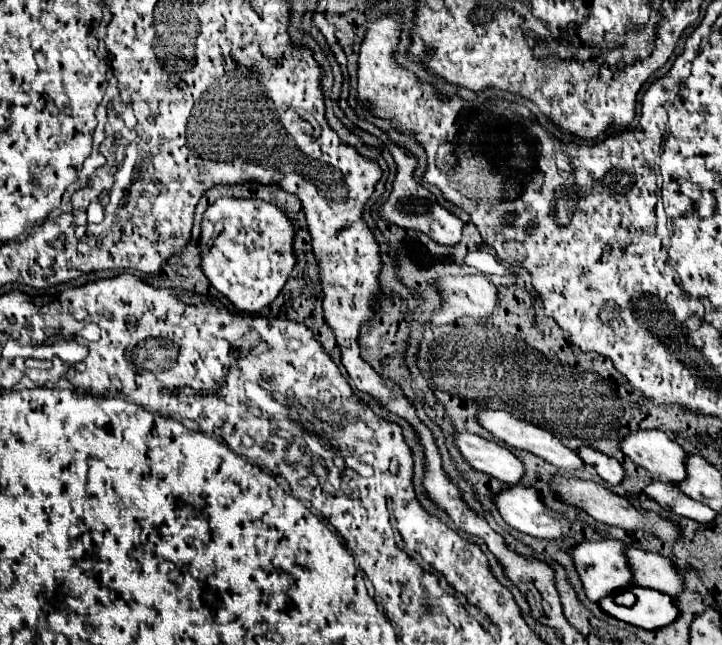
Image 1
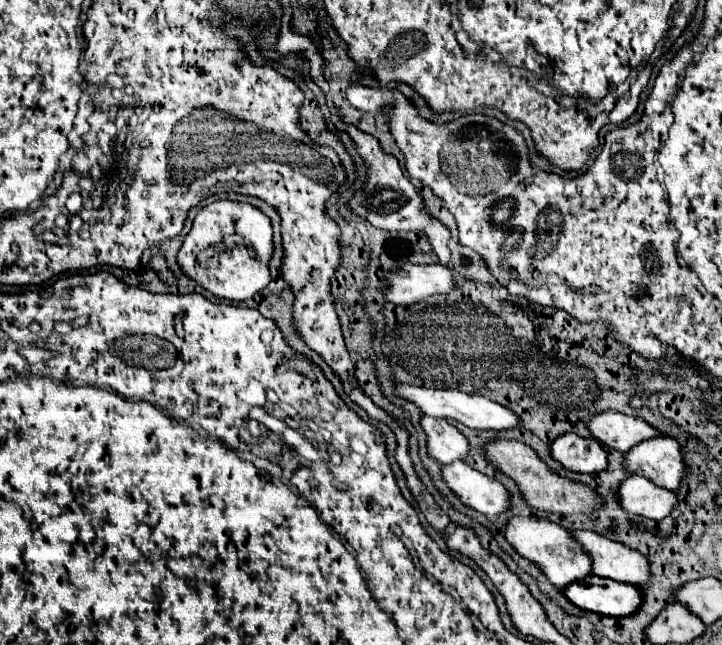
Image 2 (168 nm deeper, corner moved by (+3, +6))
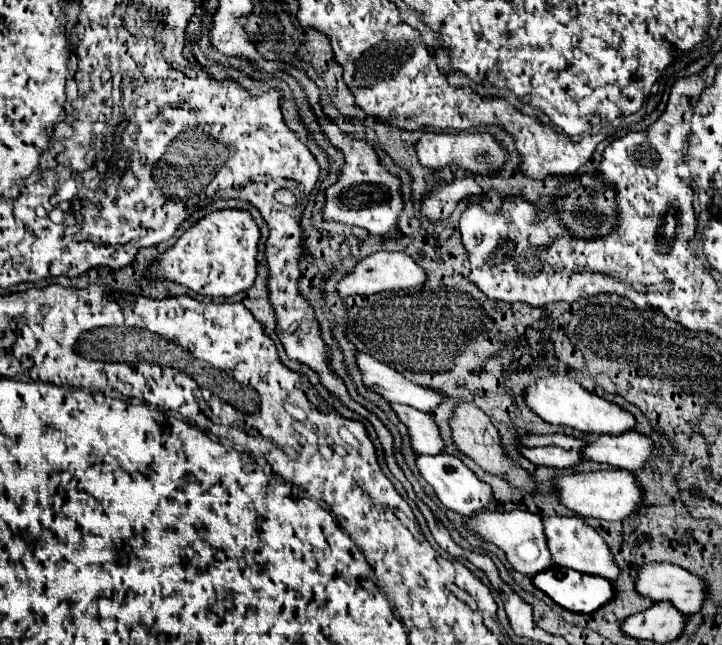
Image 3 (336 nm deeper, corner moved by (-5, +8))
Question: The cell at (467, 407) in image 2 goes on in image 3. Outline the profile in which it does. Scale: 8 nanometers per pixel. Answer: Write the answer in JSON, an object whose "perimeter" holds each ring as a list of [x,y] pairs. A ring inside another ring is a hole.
{"perimeter":[[[361,352],[355,354],[355,364],[363,374],[363,384],[371,392],[383,396],[389,402],[407,404],[421,412],[431,412],[443,400],[441,392],[421,388],[409,382],[399,372],[395,372],[391,366],[375,360],[369,354],[361,354]]]}

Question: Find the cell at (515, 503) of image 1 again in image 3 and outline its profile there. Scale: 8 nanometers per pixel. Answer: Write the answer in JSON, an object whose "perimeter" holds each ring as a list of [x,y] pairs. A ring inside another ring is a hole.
{"perimeter":[[[439,454],[439,456],[417,456],[415,464],[419,468],[419,474],[431,484],[435,496],[441,500],[441,504],[445,508],[451,508],[463,516],[473,514],[479,508],[485,508],[489,504],[489,500],[493,498],[491,486],[483,484],[477,480],[477,476],[457,458],[457,456],[449,456],[449,454]]]}

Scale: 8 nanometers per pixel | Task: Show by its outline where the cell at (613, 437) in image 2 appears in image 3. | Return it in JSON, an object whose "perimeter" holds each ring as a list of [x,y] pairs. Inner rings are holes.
{"perimeter":[[[549,374],[549,376],[537,378],[525,388],[525,400],[531,412],[535,412],[547,424],[569,426],[585,434],[621,434],[625,430],[635,428],[635,418],[629,412],[621,410],[617,404],[593,392],[587,392],[581,384],[577,384],[565,374]]]}

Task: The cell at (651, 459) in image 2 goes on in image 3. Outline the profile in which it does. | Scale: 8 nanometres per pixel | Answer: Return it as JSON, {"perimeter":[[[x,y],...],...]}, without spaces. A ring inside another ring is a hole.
{"perimeter":[[[623,432],[623,436],[597,436],[585,442],[583,460],[591,462],[605,462],[609,466],[637,472],[641,470],[649,458],[657,452],[651,438],[633,432]]]}

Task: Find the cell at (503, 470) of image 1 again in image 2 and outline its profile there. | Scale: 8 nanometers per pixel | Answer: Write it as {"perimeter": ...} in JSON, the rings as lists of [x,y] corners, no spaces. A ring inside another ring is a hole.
{"perimeter":[[[423,416],[421,426],[427,434],[427,448],[429,454],[439,460],[441,464],[447,462],[465,462],[469,456],[469,440],[445,418],[433,418],[433,416]]]}

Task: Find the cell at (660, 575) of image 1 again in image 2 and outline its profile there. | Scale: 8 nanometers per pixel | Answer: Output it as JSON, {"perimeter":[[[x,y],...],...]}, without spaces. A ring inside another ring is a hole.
{"perimeter":[[[575,530],[571,534],[593,558],[595,576],[635,586],[643,586],[651,580],[651,564],[643,554],[639,554],[639,550],[623,546],[621,542],[615,542],[591,530]]]}

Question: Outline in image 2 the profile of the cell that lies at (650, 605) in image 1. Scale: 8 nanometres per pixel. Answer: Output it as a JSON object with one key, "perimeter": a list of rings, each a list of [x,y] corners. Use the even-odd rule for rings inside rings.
{"perimeter":[[[599,576],[583,578],[569,584],[563,588],[563,594],[583,610],[615,618],[631,616],[635,614],[635,610],[639,610],[639,606],[643,606],[641,588]]]}

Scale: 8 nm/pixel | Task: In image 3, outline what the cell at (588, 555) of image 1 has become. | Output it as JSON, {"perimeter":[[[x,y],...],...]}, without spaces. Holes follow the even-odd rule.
{"perimeter":[[[483,508],[475,512],[475,516],[465,516],[467,528],[479,536],[483,542],[491,542],[499,550],[505,552],[505,558],[511,566],[511,570],[533,576],[537,572],[543,572],[551,568],[551,554],[547,552],[545,534],[543,534],[543,520],[537,514],[525,512],[525,510],[511,510],[511,512],[497,512]]]}

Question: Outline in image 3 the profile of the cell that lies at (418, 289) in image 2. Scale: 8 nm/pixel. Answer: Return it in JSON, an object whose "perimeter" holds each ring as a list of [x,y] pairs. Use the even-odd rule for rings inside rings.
{"perimeter":[[[375,252],[367,258],[361,258],[355,268],[339,280],[337,284],[337,294],[341,298],[347,298],[347,296],[353,296],[353,294],[377,294],[377,292],[383,292],[383,290],[393,290],[393,288],[401,288],[401,290],[407,290],[407,288],[415,288],[419,284],[425,282],[425,272],[421,266],[417,266],[413,262],[411,256],[407,256],[405,252]]]}

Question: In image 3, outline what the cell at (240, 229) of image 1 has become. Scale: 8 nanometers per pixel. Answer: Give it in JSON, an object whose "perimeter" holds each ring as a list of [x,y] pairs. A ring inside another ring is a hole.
{"perimeter":[[[215,210],[193,224],[143,272],[145,280],[183,284],[197,294],[233,296],[255,282],[259,228],[247,210]]]}

